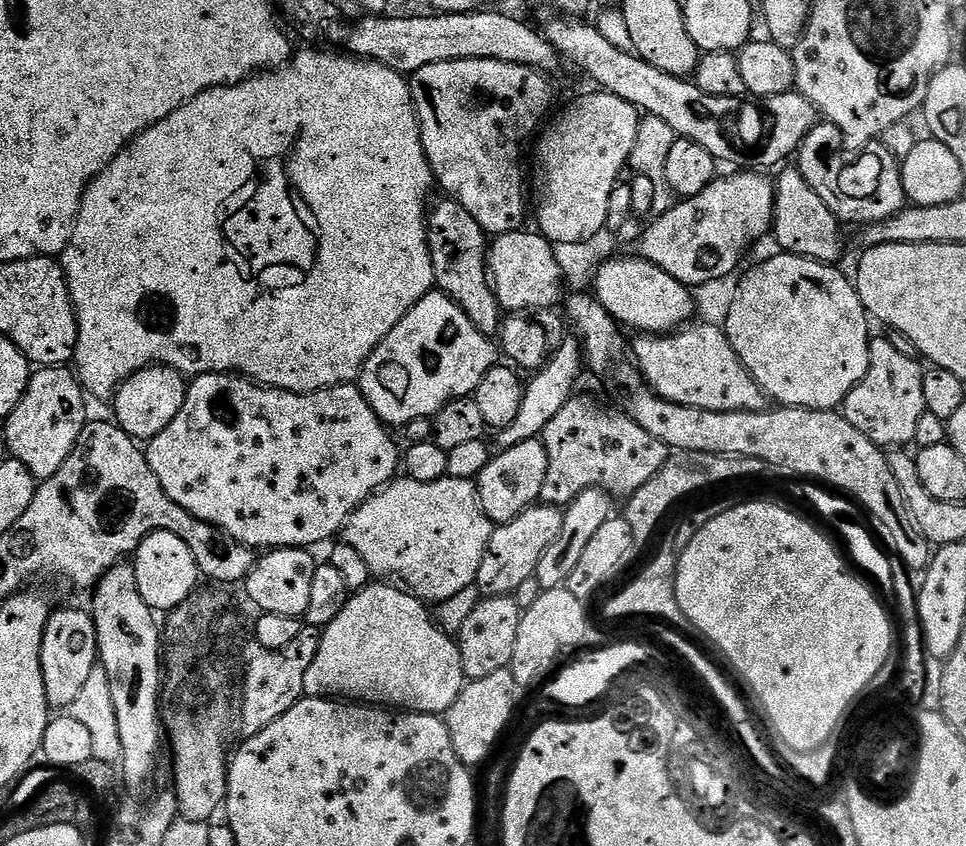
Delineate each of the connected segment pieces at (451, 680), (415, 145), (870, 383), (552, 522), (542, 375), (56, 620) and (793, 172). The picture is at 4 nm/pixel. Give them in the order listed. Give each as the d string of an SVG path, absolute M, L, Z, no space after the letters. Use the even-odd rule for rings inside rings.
M372 582L362 591L349 595L342 614L338 614L338 618L334 618L334 622L330 622L328 627L323 629L320 645L318 646L318 658L314 658L314 662L310 665L310 670L306 670L304 694L308 698L347 698L352 702L363 702L369 706L387 706L392 710L444 714L447 713L448 707L458 698L458 694L463 690L465 683L466 677L462 670L460 645L449 633L440 627L434 619L429 605L395 583Z
M304 52L304 53L302 53L302 54L301 54L301 56L300 56L300 53L299 53L299 54L296 54L296 55L293 55L293 57L292 57L292 59L291 59L291 60L289 60L289 61L288 61L288 63L287 63L287 64L285 64L285 65L283 65L283 66L281 66L281 67L279 67L279 68L277 68L277 69L275 69L275 70L264 70L264 71L261 71L261 72L260 72L260 73L259 73L259 74L253 74L253 75L251 75L251 76L249 76L249 77L248 77L248 79L246 79L246 80L242 80L242 81L240 81L240 83L238 83L238 84L222 84L222 85L220 85L220 87L218 87L218 88L207 88L207 89L206 89L206 90L205 90L205 91L204 91L204 92L203 92L203 93L202 93L202 94L198 94L198 95L197 95L197 96L195 96L195 97L194 97L194 98L193 98L193 99L192 99L192 100L191 100L191 101L190 101L190 102L186 102L186 103L185 103L185 104L184 104L184 105L182 105L182 107L180 107L180 108L179 108L179 109L178 109L178 110L174 110L174 114L170 114L170 115L169 115L169 116L167 116L167 117L166 117L166 118L162 118L162 122L158 122L158 123L157 123L157 124L152 124L152 125L150 125L150 126L149 126L149 128L148 128L148 129L147 129L147 130L145 130L145 131L144 131L144 132L140 132L140 133L139 133L139 134L138 134L138 135L137 135L137 136L135 136L135 138L134 138L134 139L132 139L132 141L131 141L131 142L129 142L129 143L128 143L128 144L127 144L127 146L125 146L125 148L123 148L123 149L122 149L122 150L121 150L121 151L120 151L120 152L119 152L119 154L118 154L118 155L117 155L117 156L116 156L116 157L115 157L115 158L114 158L114 162L110 162L110 166L106 166L106 170L102 170L102 174L98 174L98 175L97 175L97 176L96 176L96 178L95 178L95 179L94 179L94 180L92 180L92 181L91 181L91 182L90 182L90 183L88 183L88 189L86 189L86 191L84 191L84 197L83 197L83 198L82 198L82 206L81 206L81 207L80 207L80 213L79 213L79 214L78 214L78 218L77 218L77 219L76 219L76 225L75 225L75 226L74 226L74 234L73 234L73 235L72 235L72 237L71 237L71 238L70 238L70 242L69 242L69 243L68 243L68 245L67 245L67 246L66 246L66 250L65 250L65 251L64 251L64 252L61 252L61 253L60 253L60 255L59 255L59 257L58 257L58 259L59 259L59 261L60 261L60 265L62 265L62 266L63 266L63 267L64 267L64 277L66 277L66 279L68 279L68 289L69 289L69 290L70 290L70 294L71 294L71 295L72 295L72 305L73 305L73 306L74 306L74 310L75 310L75 311L76 311L76 321L77 321L77 322L78 322L78 326L79 326L79 327L80 327L80 330L79 330L79 332L78 332L78 346L77 346L77 347L76 347L76 359L75 359L75 361L74 361L74 371L75 371L75 373L76 373L76 375L77 375L77 377L78 377L78 379L79 379L79 381L80 381L80 387L81 387L81 388L83 388L83 389L84 389L84 391L85 391L85 393L87 393L87 395L88 395L88 396L89 396L89 397L92 397L92 396L97 396L97 398L98 398L98 399L100 399L100 400L104 400L104 399L106 399L106 398L107 398L107 396L108 396L108 399L109 399L109 397L111 397L111 396L112 396L112 395L113 395L113 393L115 393L115 391L116 391L116 389L117 389L117 388L119 388L119 387L120 387L120 385L121 385L121 384L125 384L125 382L126 382L126 381L127 381L127 380L129 380L129 379L130 379L130 377L132 377L132 376L133 376L133 374L134 374L134 373L136 373L136 372L141 372L141 370L143 370L143 369L144 369L144 368L150 368L150 367L153 367L153 366L163 366L163 367L165 367L165 368L172 368L172 369L173 369L173 370L175 370L175 371L176 371L176 372L179 372L179 373L181 373L181 374L183 374L183 375L184 375L184 376L185 376L185 377L188 377L188 378L195 378L195 377L197 377L197 376L205 376L205 374L206 374L206 373L208 373L208 372L227 372L227 373L229 373L229 374L239 374L239 375L241 375L241 376L243 376L243 377L245 377L245 378L247 378L247 379L250 379L250 380L254 380L254 381L256 381L256 383L258 383L258 384L262 384L262 385L265 385L265 386L267 386L267 387L269 387L269 388L281 388L281 390L283 390L283 391L284 391L284 392L299 392L299 393L301 393L301 394L303 394L303 393L305 393L305 392L317 392L317 391L318 391L318 390L322 390L322 389L323 389L323 388L333 388L333 387L334 387L334 386L338 386L338 385L339 385L339 384L351 384L351 383L353 383L353 381L355 381L355 380L356 380L356 379L357 379L357 377L359 377L359 375L360 375L360 373L361 373L361 371L362 371L362 369L363 369L363 367L364 367L364 364L365 364L365 362L366 362L366 361L367 361L367 360L368 360L368 359L369 359L369 358L370 358L370 354L371 354L371 353L372 353L372 352L373 352L373 350L374 350L374 349L375 349L375 348L376 348L376 347L377 347L377 346L378 346L378 345L380 345L380 343L381 343L381 342L382 342L382 338L386 338L386 334L390 334L390 330L394 330L394 326L398 326L398 322L402 322L402 318L406 318L406 314L407 314L407 313L408 313L408 311L409 311L409 310L411 310L411 309L412 309L412 307L414 307L414 305L416 305L416 304L417 304L417 303L418 303L418 302L419 302L419 301L420 301L420 299L422 299L422 297L423 297L423 296L424 296L424 295L426 295L426 294L427 294L427 293L428 293L428 292L431 292L431 291L433 291L433 288L434 288L434 285L435 285L435 282L436 282L436 279L435 279L435 278L434 278L434 262L433 262L433 261L432 261L432 259L431 259L431 258L430 258L430 250L429 250L429 249L428 249L428 214L429 214L429 211L430 211L430 199L429 199L429 200L428 200L428 195L430 195L430 194L431 194L431 192L432 192L432 188L433 188L433 192L434 192L434 177L433 177L433 174L432 174L432 167L431 167L431 166L430 166L430 162L429 162L429 161L428 161L428 159L427 159L427 158L426 158L426 154L425 154L425 153L424 153L424 146L423 146L423 144L422 144L422 134L421 134L421 133L420 133L420 120L419 120L419 118L417 118L417 116L416 116L416 105L415 105L415 104L413 104L413 103L412 103L412 85L411 85L411 83L409 83L409 81L408 81L408 80L407 80L407 79L405 79L405 77L404 77L404 76L403 76L403 75L401 75L401 73L398 73L398 72L395 72L395 71L394 71L394 69L392 69L392 68L387 68L387 67L386 67L386 65L384 65L384 64L378 64L378 63L376 63L376 61L375 61L375 60L361 60L361 59L359 59L359 58L357 58L357 57L355 57L355 56L353 56L353 55L351 55L351 54L340 54L340 55L344 55L344 56L331 56L331 54L330 54L330 53L328 53L328 52Z
M886 338L873 339L869 343L868 354L866 374L862 378L862 382L858 382L858 386L854 386L854 390L850 390L850 394L842 405L842 414L848 419L850 426L854 426L854 430L862 430L862 434L866 434L866 438L870 438L870 442L874 442L879 448L903 449L908 446L904 444L911 445L913 443L918 427L918 418L922 418L922 414L925 412L922 398L924 368L920 360L906 358L899 350L894 350L894 346L890 346L890 342Z
M537 503L528 508L518 518L505 524L497 524L492 529L492 537L486 546L486 554L482 558L482 566L478 566L476 587L489 596L511 596L518 586L526 582L526 578L535 576L538 562L542 562L542 554L558 538L564 525L564 513L559 507Z
M561 346L555 349L549 355L547 365L525 383L522 407L518 410L517 417L514 422L510 422L510 426L499 429L501 449L518 446L518 442L543 437L546 426L550 426L550 421L554 419L554 414L558 414L558 410L562 410L562 406L566 406L566 402L573 399L575 392L572 391L575 390L580 375L586 372L585 353L579 347L576 348Z
M64 608L53 611L44 631L42 650L42 678L46 682L46 698L49 709L68 710L78 699L78 694L90 679L90 670L98 667L96 624L91 611L80 608Z
M784 166L779 169L780 177L775 177L776 201L774 202L774 218L771 235L776 236L776 244L781 253L790 256L801 256L817 260L823 264L839 265L844 256L844 232L842 221L835 216L818 198L818 190L806 182L799 167Z

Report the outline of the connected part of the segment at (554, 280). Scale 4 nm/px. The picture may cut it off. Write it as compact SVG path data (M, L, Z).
M528 231L508 232L504 236L495 237L490 244L488 271L492 277L492 288L496 291L501 309L508 314L527 314L537 310L555 309L566 292L566 284L562 279L558 260L555 258L552 241L540 235L539 231Z

